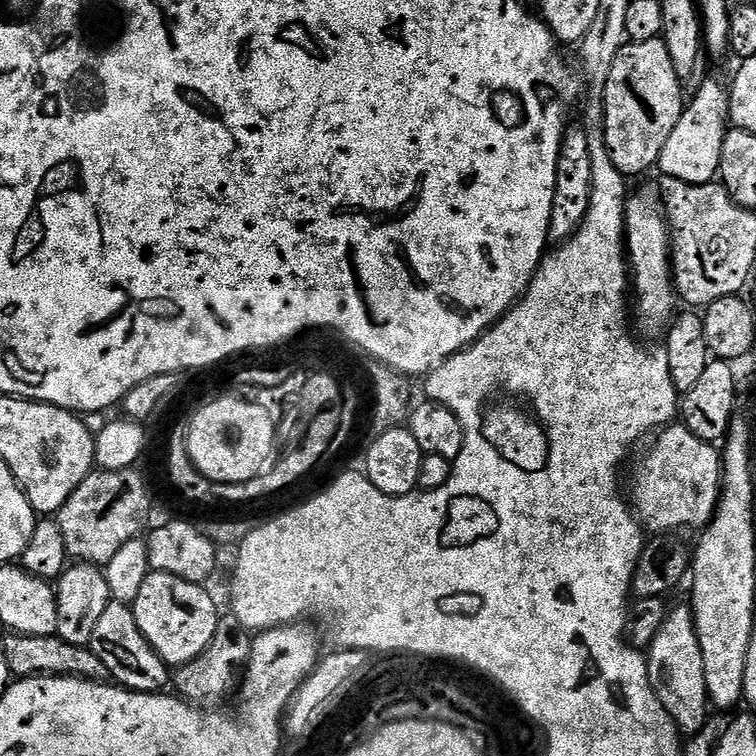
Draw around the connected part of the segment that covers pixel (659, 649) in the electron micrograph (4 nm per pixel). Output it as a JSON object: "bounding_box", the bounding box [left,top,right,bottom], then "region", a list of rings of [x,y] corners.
{"bounding_box":[646,607,710,733],"region":[[[673,607],[662,622],[658,634],[646,649],[648,677],[654,694],[670,714],[681,733],[696,732],[708,720],[710,701],[706,690],[706,670],[702,666],[702,646],[698,646],[698,634],[692,618],[691,607]]]}

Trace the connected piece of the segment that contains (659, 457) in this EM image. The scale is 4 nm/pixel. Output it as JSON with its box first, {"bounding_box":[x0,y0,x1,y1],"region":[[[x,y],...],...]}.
{"bounding_box":[626,423,721,534],"region":[[[680,423],[667,425],[651,441],[648,453],[632,472],[632,485],[626,488],[630,507],[648,534],[676,534],[679,528],[703,530],[708,527],[720,501],[721,449],[711,440],[698,438],[695,430]]]}

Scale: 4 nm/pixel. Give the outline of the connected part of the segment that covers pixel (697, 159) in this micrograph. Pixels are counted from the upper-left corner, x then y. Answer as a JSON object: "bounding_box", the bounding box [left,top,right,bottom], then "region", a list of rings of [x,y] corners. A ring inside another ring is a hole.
{"bounding_box":[659,80,728,184],"region":[[[704,80],[696,93],[691,93],[687,101],[682,118],[678,118],[678,126],[666,138],[666,146],[660,151],[659,171],[664,176],[678,178],[687,184],[710,184],[717,179],[720,171],[720,159],[722,158],[722,142],[726,135],[726,121],[728,120],[728,90],[722,83],[716,80]]]}

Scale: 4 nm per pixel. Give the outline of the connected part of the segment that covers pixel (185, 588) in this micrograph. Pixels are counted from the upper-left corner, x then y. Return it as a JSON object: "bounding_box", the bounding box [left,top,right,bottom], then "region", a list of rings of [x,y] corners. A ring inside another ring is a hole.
{"bounding_box":[130,571,221,666],"region":[[[149,571],[146,582],[142,582],[142,590],[138,590],[138,598],[130,607],[138,622],[138,630],[142,630],[146,642],[150,642],[152,649],[162,657],[165,664],[179,666],[198,658],[198,654],[202,654],[210,644],[210,638],[214,638],[221,613],[216,612],[216,604],[206,589],[207,587],[165,572]]]}

